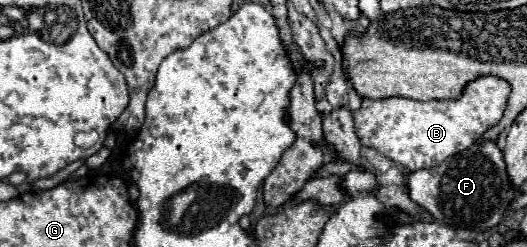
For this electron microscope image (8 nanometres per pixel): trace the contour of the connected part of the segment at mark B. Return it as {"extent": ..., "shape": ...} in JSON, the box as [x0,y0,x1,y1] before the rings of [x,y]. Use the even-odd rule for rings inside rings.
{"extent":[354,75,510,171],"shape":[[[492,75],[476,77],[464,85],[458,99],[432,99],[432,101],[412,101],[404,97],[390,97],[382,101],[364,99],[362,107],[354,111],[356,135],[362,145],[372,147],[392,159],[394,163],[406,167],[408,171],[432,169],[440,165],[446,157],[456,155],[470,145],[492,125],[500,121],[508,105],[510,85]]]}

